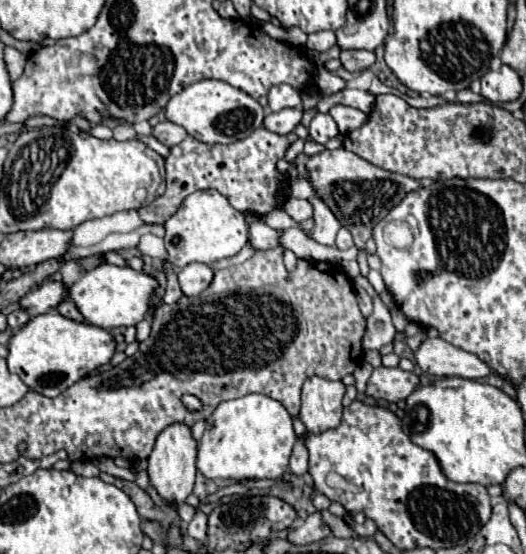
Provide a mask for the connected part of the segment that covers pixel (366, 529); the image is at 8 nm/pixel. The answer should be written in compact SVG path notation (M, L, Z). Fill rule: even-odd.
M365 520L361 526L355 526L355 532L361 536L361 538L373 538L375 532L377 532L377 524L373 520Z

